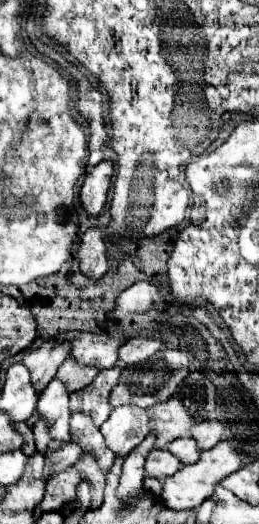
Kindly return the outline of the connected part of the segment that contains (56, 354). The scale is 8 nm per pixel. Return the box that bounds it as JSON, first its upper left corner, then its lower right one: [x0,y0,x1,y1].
[22,340,70,394]

